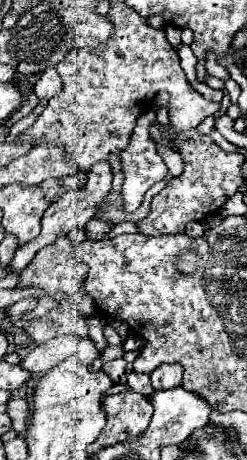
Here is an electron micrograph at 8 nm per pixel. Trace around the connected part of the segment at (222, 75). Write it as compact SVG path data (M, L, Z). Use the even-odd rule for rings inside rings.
M213 52L207 54L205 68L207 68L207 72L209 72L213 78L219 78L219 80L229 80L229 78L231 78L231 74L227 72L227 68L223 68L223 66L217 64L216 56Z

